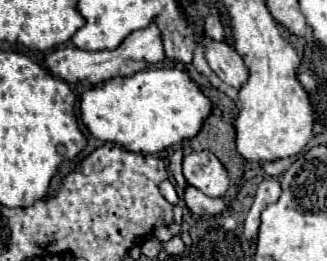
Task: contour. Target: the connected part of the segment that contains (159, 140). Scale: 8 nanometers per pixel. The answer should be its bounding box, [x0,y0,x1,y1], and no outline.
[80,69,214,153]

